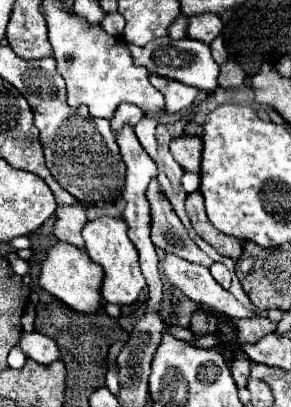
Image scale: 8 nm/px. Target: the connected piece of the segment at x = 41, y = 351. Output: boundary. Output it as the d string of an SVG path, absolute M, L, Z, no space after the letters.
M31 331L31 333L21 333L21 339L19 339L19 345L23 347L25 355L33 361L45 361L45 363L53 363L53 361L59 361L59 347L57 343L43 335L43 333L37 333L37 331Z

